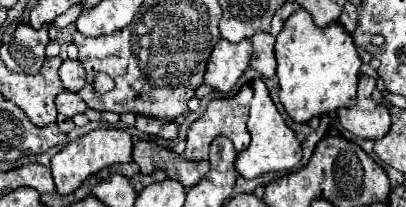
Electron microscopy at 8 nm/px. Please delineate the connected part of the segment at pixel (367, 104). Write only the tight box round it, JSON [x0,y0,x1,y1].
[340,76,390,140]

